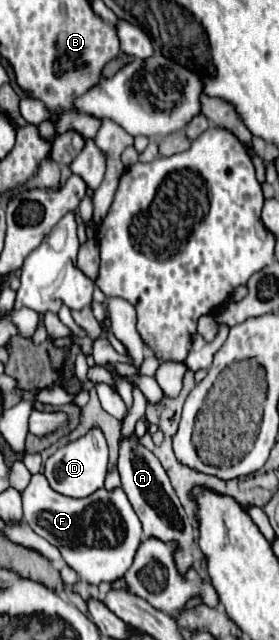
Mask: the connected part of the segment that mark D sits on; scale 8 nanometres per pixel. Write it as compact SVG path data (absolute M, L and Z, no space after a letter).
M94 428L86 436L58 448L44 464L44 476L52 490L70 498L86 498L104 486L104 476L108 472L108 446L102 430Z

